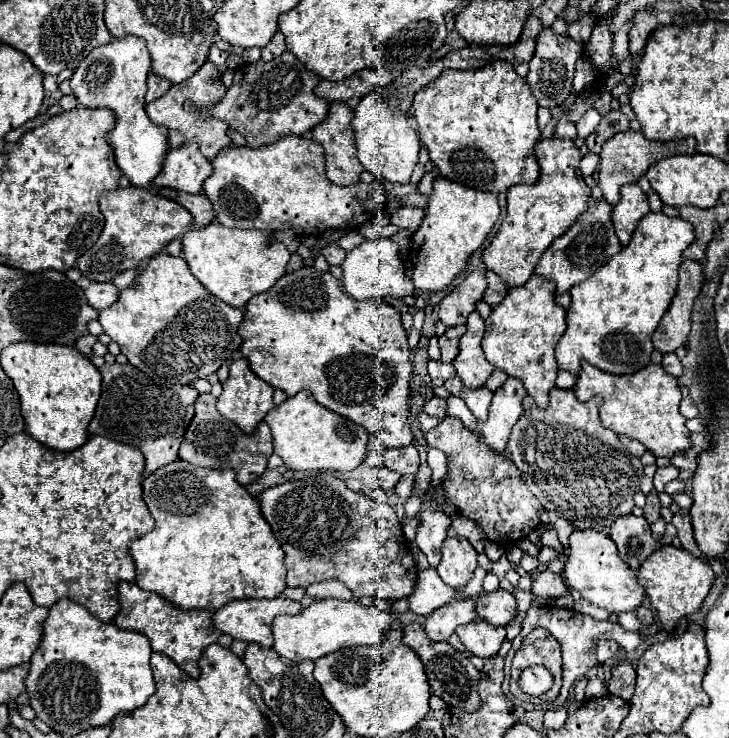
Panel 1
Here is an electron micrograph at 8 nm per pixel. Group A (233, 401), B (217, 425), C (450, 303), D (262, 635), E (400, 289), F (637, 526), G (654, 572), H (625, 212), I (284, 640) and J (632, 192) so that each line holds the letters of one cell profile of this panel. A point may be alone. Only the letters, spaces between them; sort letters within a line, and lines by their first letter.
A
B
C
D
E
F
G
H J
I

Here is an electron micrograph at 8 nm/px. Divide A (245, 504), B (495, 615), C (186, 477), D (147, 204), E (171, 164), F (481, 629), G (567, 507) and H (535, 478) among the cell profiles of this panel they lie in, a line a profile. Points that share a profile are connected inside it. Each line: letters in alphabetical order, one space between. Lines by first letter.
A C
B
D
E
F
G H

